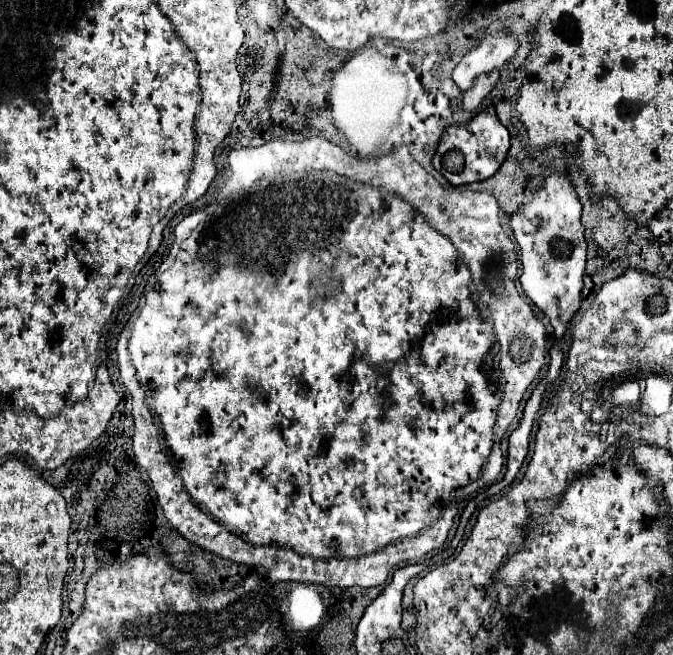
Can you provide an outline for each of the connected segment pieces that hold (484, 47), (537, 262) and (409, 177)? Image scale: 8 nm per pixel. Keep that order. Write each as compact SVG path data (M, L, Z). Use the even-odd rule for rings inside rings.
M500 31L486 37L454 67L452 73L454 83L460 87L460 91L468 91L478 75L500 71L502 65L516 53L516 49L518 49L518 41L510 33Z
M552 171L544 187L530 195L524 207L512 215L514 237L522 253L522 289L536 303L536 307L550 319L554 335L562 337L572 315L580 307L582 275L586 265L586 241L584 227L580 223L582 205L574 193L574 187L568 177Z
M312 137L312 139L306 139L306 141L302 141L302 143L292 143L292 141L270 141L270 143L266 143L266 145L262 145L262 147L250 147L250 149L232 149L228 155L226 155L226 169L224 169L224 177L216 177L214 181L224 181L224 185L222 185L222 189L216 193L216 197L212 199L212 201L208 201L206 203L206 207L204 207L204 213L206 213L206 217L204 217L204 221L202 221L202 225L198 225L184 241L182 241L182 245L180 245L180 253L178 253L178 257L176 257L176 261L172 263L172 267L168 267L164 273L160 273L158 275L158 289L152 289L152 291L148 291L148 295L146 295L146 305L142 307L142 311L140 311L140 315L138 315L138 319L136 319L136 323L134 323L134 329L132 329L132 339L130 339L130 345L128 345L128 349L130 349L130 355L132 355L132 365L136 367L136 379L140 381L140 385L146 389L146 399L148 399L148 407L144 407L144 403L146 403L146 399L140 399L140 395L136 395L136 399L132 399L132 417L134 417L134 423L136 423L136 427L134 427L134 443L132 443L132 449L134 449L134 455L136 455L136 463L138 465L142 465L146 471L148 471L148 475L150 475L150 482L152 489L158 495L158 503L160 503L160 507L164 509L164 517L168 519L168 523L174 527L174 529L178 529L180 533L182 533L182 537L186 537L188 541L192 541L192 543L196 543L196 545L200 545L202 549L206 549L206 551L212 551L212 553L216 553L216 555L220 555L220 557L226 557L226 559L232 559L232 561L236 561L236 563L244 563L244 565L260 565L260 567L264 567L266 571L268 571L268 575L270 575L270 579L272 581L302 581L302 583L320 583L320 585L326 585L326 587L340 587L340 589L348 589L348 587L378 587L378 585L384 585L386 583L386 579L388 579L388 575L390 575L390 571L392 571L392 567L400 567L398 563L400 561L418 561L418 559L422 559L426 553L430 553L430 551L434 551L434 549L438 549L438 547L442 547L444 545L444 541L448 539L448 531L450 531L450 527L452 527L452 517L456 515L456 513L444 513L440 519L438 519L438 515L440 515L440 507L450 499L450 495L458 489L458 487L464 487L464 485L468 485L468 483L472 483L472 481L476 481L478 479L478 475L480 475L480 471L482 471L482 479L486 481L486 483L494 483L496 481L496 477L498 477L498 473L500 473L500 469L502 469L502 451L498 449L498 443L502 441L502 437L504 437L504 433L506 433L506 429L510 427L510 423L516 419L516 415L518 415L518 407L520 407L520 401L522 401L522 395L526 393L526 389L534 383L534 379L538 377L538 373L540 373L540 369L542 369L542 365L544 365L544 353L546 353L546 349L544 349L544 345L546 345L546 329L544 329L544 325L534 317L534 311L532 311L532 307L520 297L520 293L518 293L518 289L516 289L516 265L518 265L518 257L516 257L516 245L512 243L512 239L506 235L506 231L504 231L504 227L502 227L502 223L500 223L500 219L502 219L502 209L500 209L500 205L498 205L498 199L494 197L494 195L490 195L490 193L480 193L480 191L470 191L470 189L460 189L460 191L452 191L452 189L444 189L422 165L418 165L414 159L412 159L412 155L408 153L408 147L406 145L402 145L400 149L396 149L396 151L392 151L392 153L388 153L388 155L382 155L382 157L372 157L372 159L364 159L364 161L358 161L358 167L356 167L356 179L360 179L360 181L364 181L364 183L372 183L372 185L376 185L376 187L384 187L384 189L388 189L388 191L392 191L392 193L396 193L396 195L400 195L404 201L408 201L416 211L412 211L412 209L406 209L406 207L410 207L408 203L404 203L402 199L398 199L396 195L392 195L392 193L384 193L382 189L376 189L376 187L372 187L372 185L364 185L364 183L358 183L358 181L352 181L352 179L346 179L346 177L342 177L342 175L338 175L338 173L344 173L344 161L358 161L356 157L352 157L346 149L342 149L340 145L334 145L334 143L330 143L330 141L326 141L326 139L322 139L322 137ZM472 281L474 281L474 285L476 285L476 289L478 289L478 293L480 293L480 299L488 305L486 308L482 309L482 305L480 304L480 299L474 295L474 291L472 291ZM384 391L388 391L390 395L390 403L388 403L388 407L384 407L384 403L382 403L382 393ZM152 413L158 417L158 421L160 421L160 425L162 425L162 433L164 433L164 445L166 445L166 453L162 451L162 445L160 445L160 429L158 429L158 425L154 423L154 417L152 417Z

